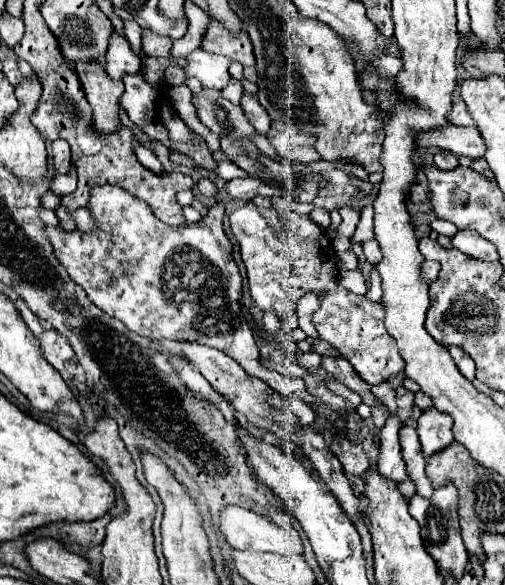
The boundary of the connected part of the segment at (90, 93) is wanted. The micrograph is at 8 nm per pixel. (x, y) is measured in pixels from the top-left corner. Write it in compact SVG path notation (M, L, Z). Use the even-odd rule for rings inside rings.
M78 62L78 80L82 82L86 100L92 106L92 126L98 134L120 130L120 96L124 84L112 80L100 62Z

